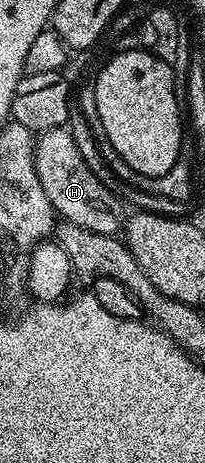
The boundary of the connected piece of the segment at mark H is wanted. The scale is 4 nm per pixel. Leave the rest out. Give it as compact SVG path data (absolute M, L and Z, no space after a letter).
M67 127L46 129L39 133L35 137L32 153L34 166L38 170L38 182L42 182L42 190L46 190L46 198L50 198L53 213L60 220L74 222L74 226L82 226L82 230L94 230L94 234L116 236L121 231L122 215L116 209L117 198L94 178Z

